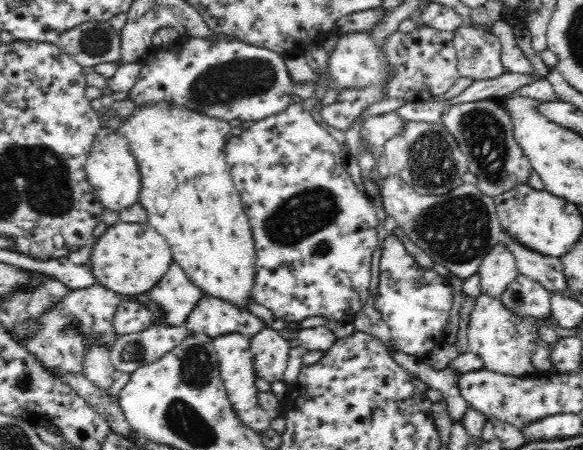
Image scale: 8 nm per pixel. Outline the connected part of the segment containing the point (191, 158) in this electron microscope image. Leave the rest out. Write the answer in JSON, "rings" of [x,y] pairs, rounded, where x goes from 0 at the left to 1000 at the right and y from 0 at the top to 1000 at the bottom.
{"rings":[[[292,233],[235,240],[232,253],[214,260],[214,271],[199,291],[220,311],[233,351],[244,409],[238,449],[252,469],[252,496],[283,527],[295,553],[297,580],[346,644],[346,656],[370,660],[429,693],[425,680],[434,664],[439,553],[431,500],[398,402],[384,336],[398,282],[389,269],[329,247],[329,236],[322,244]]]}

